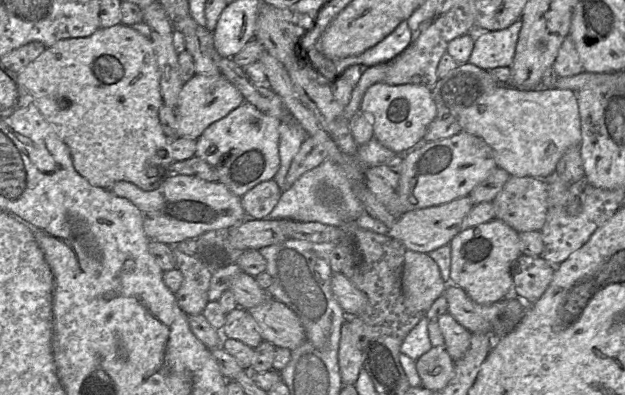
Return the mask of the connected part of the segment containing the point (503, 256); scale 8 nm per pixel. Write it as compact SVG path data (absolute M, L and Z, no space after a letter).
M499 219L462 230L450 243L452 285L461 287L477 304L500 301L513 292L513 269L521 256L519 233Z

